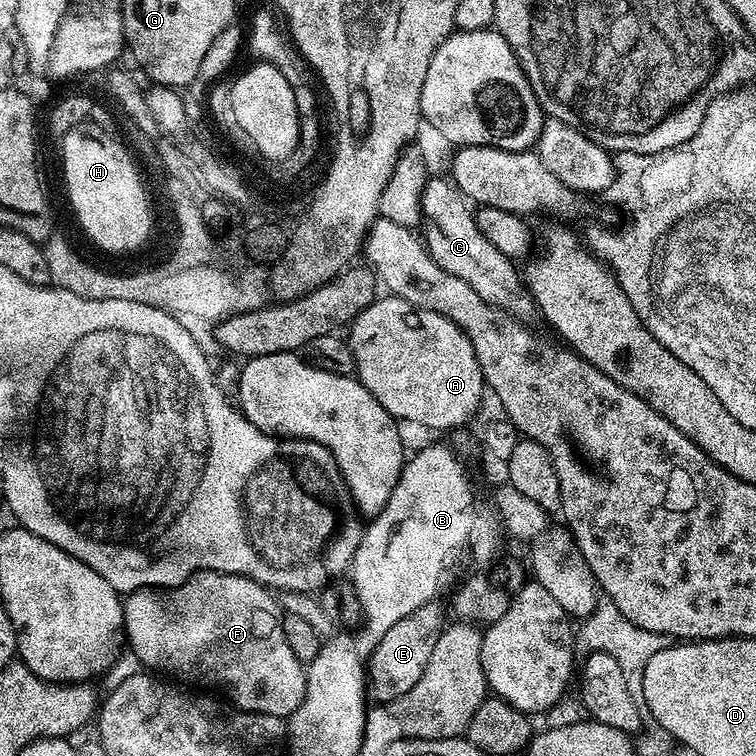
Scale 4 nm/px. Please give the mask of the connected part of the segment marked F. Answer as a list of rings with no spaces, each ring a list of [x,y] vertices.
[[[197,572],[177,588],[133,592],[123,601],[123,606],[127,647],[132,647],[133,654],[148,667],[145,669],[169,677],[181,676],[184,680],[209,680],[225,692],[223,695],[235,707],[245,712],[288,718],[302,702],[306,668],[294,658],[294,650],[286,643],[279,599],[249,576]]]

